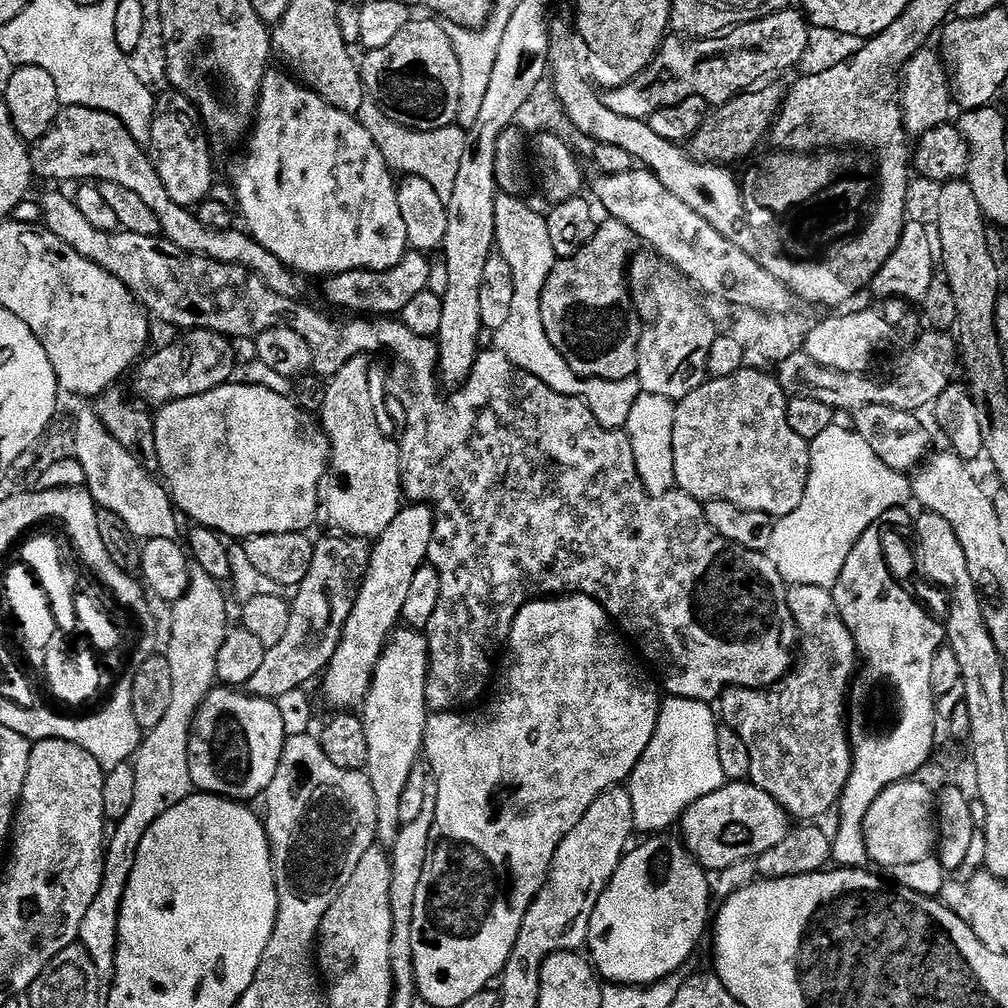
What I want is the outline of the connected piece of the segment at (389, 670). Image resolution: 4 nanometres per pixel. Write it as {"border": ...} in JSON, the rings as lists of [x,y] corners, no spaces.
{"border":[[[407,626],[397,627],[376,660],[376,668],[372,671],[372,686],[362,705],[366,746],[370,746],[366,771],[370,786],[374,786],[374,802],[378,806],[376,839],[384,846],[395,844],[399,836],[402,827],[402,794],[408,788],[410,774],[424,751],[424,731],[430,715],[426,702],[427,677],[427,635]]]}

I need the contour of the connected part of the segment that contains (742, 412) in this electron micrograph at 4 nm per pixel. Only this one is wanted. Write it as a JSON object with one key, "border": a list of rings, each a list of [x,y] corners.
{"border":[[[744,367],[738,370],[738,374],[730,374],[730,378],[705,379],[698,390],[686,394],[676,404],[674,414],[674,474],[676,475],[676,488],[681,492],[690,494],[695,500],[707,502],[710,500],[725,500],[734,502],[734,506],[742,506],[746,510],[758,510],[762,514],[770,514],[773,518],[779,518],[798,510],[798,502],[806,494],[806,482],[808,481],[808,471],[810,470],[810,454],[808,453],[809,441],[803,440],[794,430],[790,430],[790,422],[786,418],[789,397],[782,390],[779,379],[775,375],[758,368]]]}

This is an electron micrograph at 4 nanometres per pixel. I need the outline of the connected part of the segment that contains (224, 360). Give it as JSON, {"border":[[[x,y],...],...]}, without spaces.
{"border":[[[193,328],[177,336],[180,337],[176,344],[154,353],[152,357],[149,355],[135,369],[137,372],[132,380],[131,391],[135,399],[149,409],[159,410],[174,400],[206,394],[210,390],[221,388],[235,377],[232,375],[236,372],[236,352],[232,349],[233,341],[229,337],[205,328]]]}

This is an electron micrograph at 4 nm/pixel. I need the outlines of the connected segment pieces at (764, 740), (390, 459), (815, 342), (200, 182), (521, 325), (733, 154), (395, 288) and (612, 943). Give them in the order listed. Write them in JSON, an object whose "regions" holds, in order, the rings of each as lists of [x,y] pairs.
{"regions":[[[[793,584],[788,589],[788,601],[798,633],[798,659],[794,667],[788,675],[766,688],[727,688],[718,701],[718,712],[723,723],[730,725],[750,749],[751,783],[766,790],[774,802],[784,807],[789,817],[812,822],[820,818],[816,816],[824,816],[839,805],[850,778],[852,741],[846,727],[844,700],[846,704],[850,696],[850,685],[858,668],[858,653],[854,638],[846,622],[842,622],[829,589]]],[[[355,356],[327,381],[325,404],[318,413],[328,439],[330,453],[330,472],[340,479],[332,489],[327,489],[322,500],[322,516],[328,519],[329,529],[346,536],[361,538],[379,538],[394,522],[402,507],[402,489],[400,487],[400,446],[395,439],[384,433],[380,420],[376,417],[376,404],[372,401],[372,364],[368,356]]],[[[888,298],[880,309],[864,308],[849,316],[828,316],[825,320],[813,323],[808,330],[804,351],[818,366],[843,372],[867,373],[872,364],[872,355],[880,348],[880,332],[884,336],[901,336],[907,342],[915,341],[922,331],[922,320],[907,300]]],[[[164,90],[156,96],[156,109],[152,115],[152,143],[150,155],[158,170],[158,178],[162,178],[162,186],[166,186],[166,194],[178,202],[178,206],[195,209],[197,204],[209,199],[212,192],[212,148],[210,137],[200,118],[200,111],[192,105],[192,99],[182,92]]],[[[499,193],[494,206],[496,248],[499,256],[510,262],[510,271],[514,274],[514,303],[506,323],[495,329],[495,351],[510,358],[516,368],[526,370],[534,374],[534,378],[546,382],[550,390],[584,400],[603,428],[627,429],[630,410],[634,410],[634,402],[638,402],[642,391],[640,379],[634,375],[621,380],[595,380],[574,374],[566,358],[562,358],[550,338],[546,338],[546,326],[542,326],[542,290],[558,257],[550,242],[545,217],[541,214],[539,216],[526,201],[518,196]]],[[[772,82],[755,90],[742,92],[730,102],[713,107],[700,129],[692,136],[690,155],[703,164],[735,165],[735,160],[750,155],[759,146],[760,139],[763,136],[765,139],[771,133],[772,126],[780,115],[785,95],[785,89],[780,89],[776,82]]],[[[409,250],[404,253],[402,262],[390,270],[370,270],[355,268],[349,272],[340,272],[337,276],[327,277],[323,281],[324,296],[336,308],[345,308],[348,314],[367,314],[372,318],[392,318],[400,314],[403,308],[418,294],[428,290],[432,265],[425,253]]],[[[652,834],[647,837],[645,844],[640,844],[636,849],[625,851],[618,870],[610,878],[604,893],[598,898],[594,906],[594,914],[590,914],[590,930],[588,931],[588,942],[586,945],[587,955],[590,957],[590,963],[597,973],[605,981],[613,984],[653,984],[662,978],[672,976],[675,972],[681,971],[684,963],[692,956],[692,951],[700,944],[700,939],[704,936],[704,931],[710,928],[710,912],[708,916],[708,903],[713,903],[714,897],[710,887],[709,873],[695,860],[688,852],[688,847],[683,839],[676,834]]]]}

